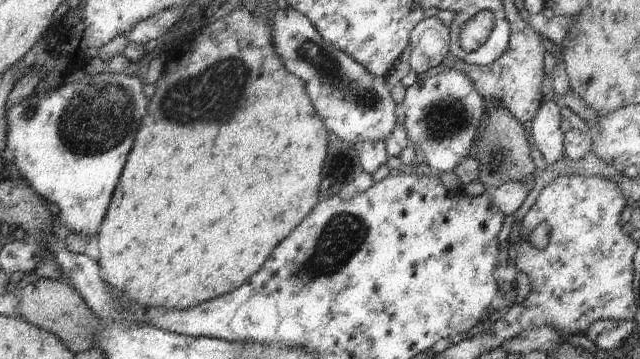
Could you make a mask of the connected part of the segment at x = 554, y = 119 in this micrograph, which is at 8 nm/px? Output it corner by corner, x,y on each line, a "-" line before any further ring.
554,101
541,102
531,120
531,141
537,146
548,165
564,158
563,132
560,130
560,107

